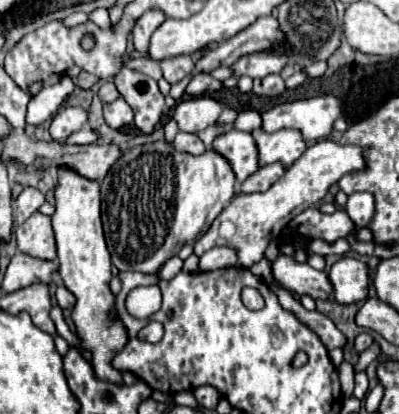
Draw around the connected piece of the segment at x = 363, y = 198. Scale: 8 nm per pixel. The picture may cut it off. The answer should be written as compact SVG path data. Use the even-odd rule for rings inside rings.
M352 193L348 195L346 213L358 227L366 227L374 215L374 197L370 193Z

